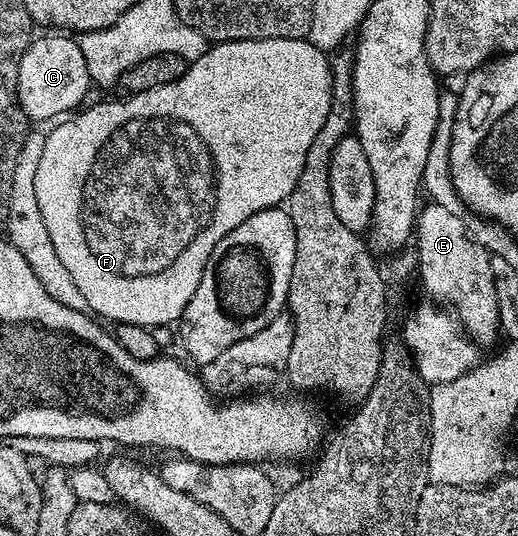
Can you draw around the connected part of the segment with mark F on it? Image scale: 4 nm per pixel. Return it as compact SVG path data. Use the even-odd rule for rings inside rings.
M241 38L235 42L213 43L200 57L193 59L184 76L172 84L160 84L148 92L118 100L122 102L87 105L73 116L59 121L55 125L59 126L44 138L44 153L40 155L40 168L36 168L36 204L40 204L44 228L48 228L48 236L52 236L60 264L68 268L76 288L80 288L80 296L88 300L90 310L99 319L111 318L114 324L166 328L171 325L169 322L177 323L184 308L188 308L188 300L192 300L192 292L196 292L196 284L200 284L204 276L204 268L216 244L220 244L232 228L240 228L248 216L281 207L289 199L300 180L300 172L304 172L304 156L308 156L316 132L320 132L324 120L328 120L331 100L332 76L327 51L316 48L306 38Z

